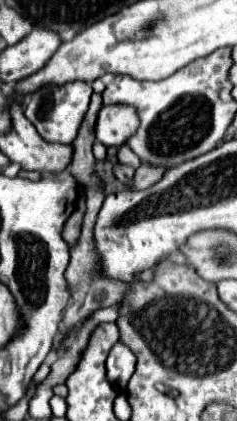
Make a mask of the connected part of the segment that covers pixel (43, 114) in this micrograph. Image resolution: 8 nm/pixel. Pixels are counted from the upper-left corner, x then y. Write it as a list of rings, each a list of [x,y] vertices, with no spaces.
[[[69,82],[65,86],[45,86],[25,98],[25,116],[37,128],[43,140],[53,144],[71,144],[77,138],[83,116],[89,108],[89,98],[93,90],[87,82]]]

